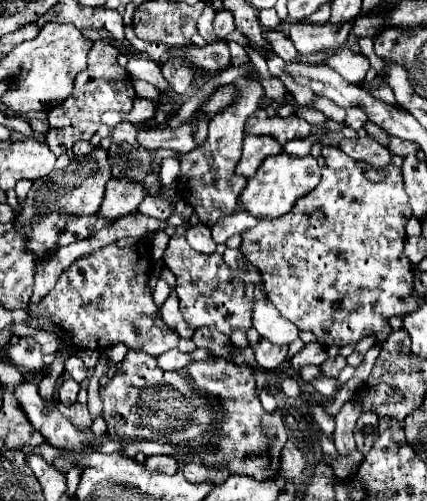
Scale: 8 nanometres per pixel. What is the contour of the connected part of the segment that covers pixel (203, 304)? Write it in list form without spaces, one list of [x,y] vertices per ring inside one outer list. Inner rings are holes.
[[[172,235],[164,251],[164,263],[178,277],[176,293],[180,297],[180,311],[192,329],[214,327],[224,335],[230,335],[234,329],[248,331],[252,327],[254,305],[244,295],[244,283],[234,277],[220,253],[202,255],[188,247],[184,236]]]

